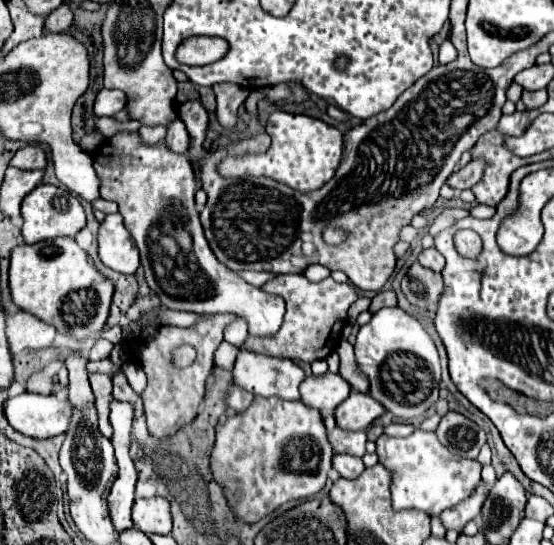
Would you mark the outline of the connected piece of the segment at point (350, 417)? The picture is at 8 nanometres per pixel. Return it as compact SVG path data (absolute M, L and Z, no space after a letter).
M351 390L349 398L337 406L335 420L339 428L359 432L359 430L367 430L369 424L381 414L385 414L385 408L377 400L373 400L369 394Z

